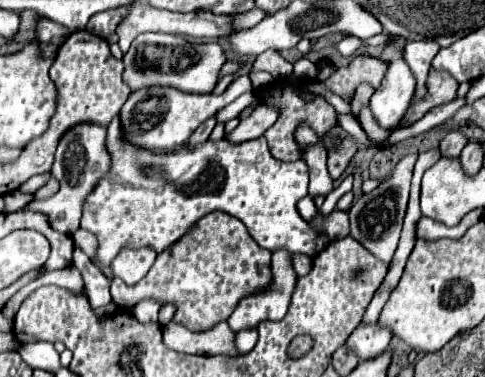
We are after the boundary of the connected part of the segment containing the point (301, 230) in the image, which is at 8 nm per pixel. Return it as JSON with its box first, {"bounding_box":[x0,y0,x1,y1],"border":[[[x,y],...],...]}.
{"bounding_box":[80,114,316,264],"border":[[[120,114],[106,128],[106,150],[110,154],[110,170],[96,182],[92,192],[86,196],[82,206],[80,228],[98,236],[98,258],[102,264],[110,264],[120,250],[130,248],[152,248],[156,254],[172,248],[186,232],[190,232],[196,222],[210,212],[226,212],[240,222],[244,222],[248,234],[254,242],[268,250],[286,248],[290,252],[300,252],[306,256],[316,254],[316,236],[302,216],[296,210],[300,198],[308,194],[308,168],[302,160],[296,162],[280,162],[276,160],[268,146],[266,138],[260,136],[256,140],[248,140],[242,144],[232,144],[230,140],[206,140],[196,146],[178,146],[172,152],[152,152],[146,148],[138,148],[128,144],[122,132]]]}

